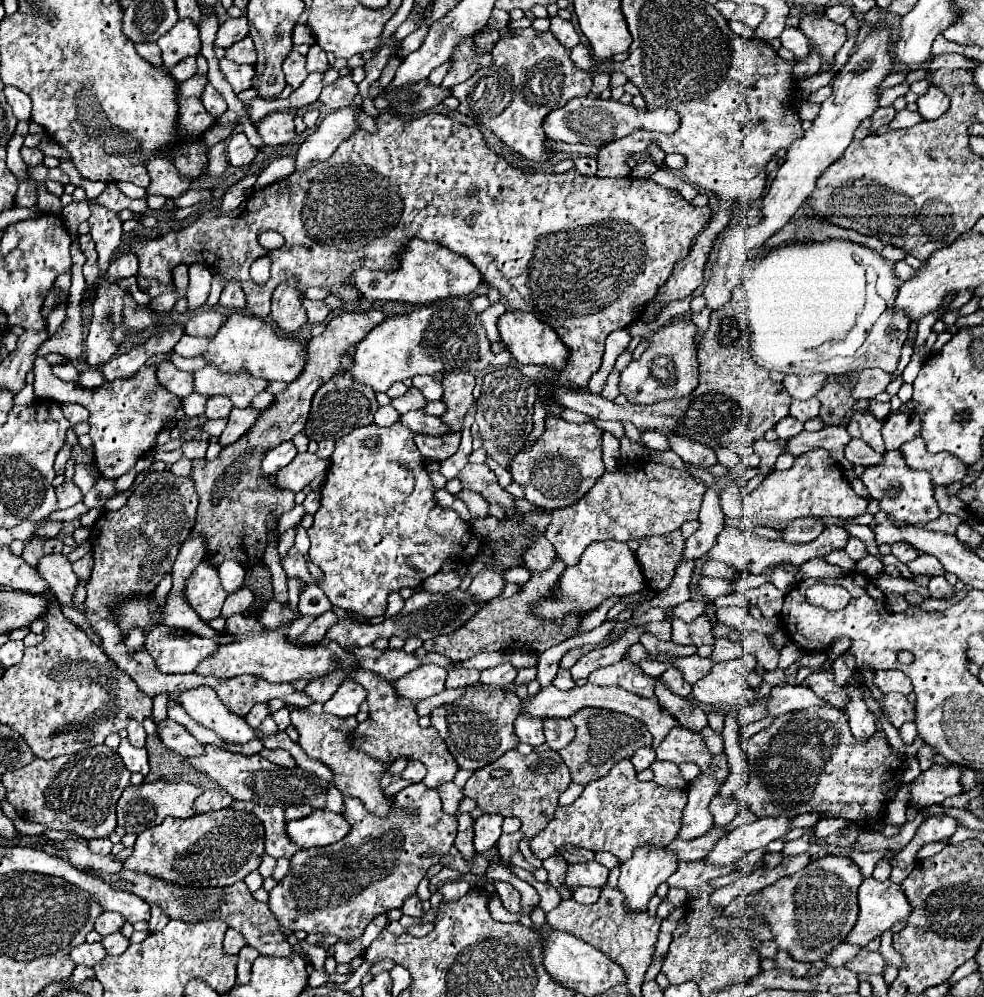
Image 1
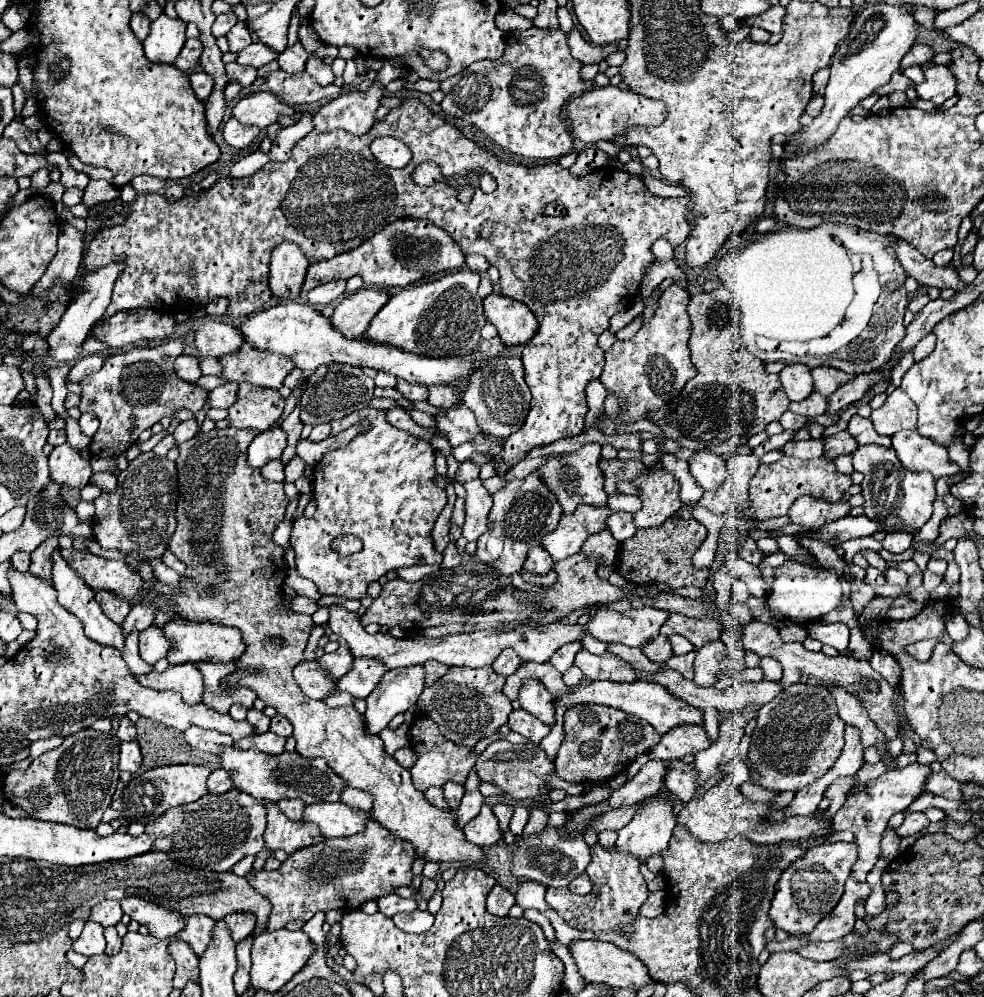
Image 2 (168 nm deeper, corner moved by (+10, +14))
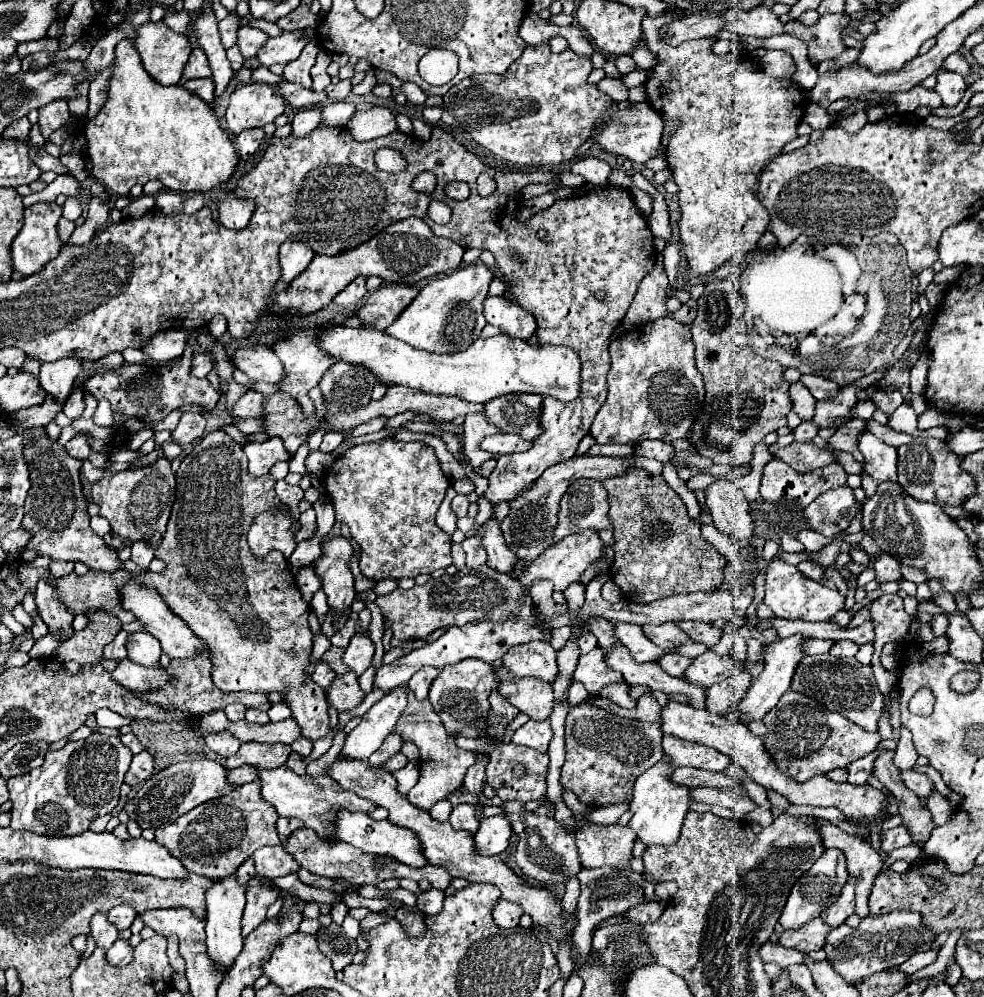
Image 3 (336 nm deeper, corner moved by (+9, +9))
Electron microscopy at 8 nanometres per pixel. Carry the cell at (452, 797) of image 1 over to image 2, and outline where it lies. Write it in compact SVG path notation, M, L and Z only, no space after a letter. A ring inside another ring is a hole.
M452 782L444 784L444 798L446 798L450 810L456 810L460 806L462 796L464 796L464 788L460 784L452 784Z

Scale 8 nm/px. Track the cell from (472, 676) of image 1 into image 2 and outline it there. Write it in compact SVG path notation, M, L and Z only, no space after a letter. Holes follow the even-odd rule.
M428 660L428 662L424 662L424 672L426 672L424 686L432 686L436 680L440 680L448 672L448 666L444 666L436 660Z

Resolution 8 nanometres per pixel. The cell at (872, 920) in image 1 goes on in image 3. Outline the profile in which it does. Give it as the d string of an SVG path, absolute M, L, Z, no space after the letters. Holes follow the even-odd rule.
M817 917L817 919L813 919L811 923L807 923L803 929L785 931L785 933L779 937L779 943L781 943L783 947L793 947L793 949L811 953L811 951L823 949L825 937L829 935L829 931L831 931L829 925L825 925L825 921L821 921L821 917Z

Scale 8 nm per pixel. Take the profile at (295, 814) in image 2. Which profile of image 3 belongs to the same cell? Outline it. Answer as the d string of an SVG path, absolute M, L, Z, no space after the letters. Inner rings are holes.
M279 817L277 819L277 831L279 831L279 837L281 837L281 841L285 841L295 829L301 829L303 827L303 823L295 817Z

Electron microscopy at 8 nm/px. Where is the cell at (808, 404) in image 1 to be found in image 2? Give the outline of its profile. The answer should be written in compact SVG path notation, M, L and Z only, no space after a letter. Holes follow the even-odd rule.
M812 392L812 396L808 396L808 400L802 400L800 404L790 404L790 410L796 414L804 414L808 418L814 418L814 416L824 414L826 406L828 406L828 398Z

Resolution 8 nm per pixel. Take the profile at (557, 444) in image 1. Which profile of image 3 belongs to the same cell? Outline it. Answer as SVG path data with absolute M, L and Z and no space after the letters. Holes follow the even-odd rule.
M581 479L575 481L563 495L561 499L561 511L559 511L559 523L555 527L555 541L561 541L565 535L573 535L579 533L583 529L611 529L611 521L609 521L609 503L607 503L607 491L603 487L603 483L599 481L589 481L589 479Z

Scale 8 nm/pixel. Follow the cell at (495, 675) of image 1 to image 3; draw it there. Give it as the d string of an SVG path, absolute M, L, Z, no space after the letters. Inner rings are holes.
M531 641L509 649L503 657L503 665L515 677L537 677L553 683L557 677L557 653L551 643Z

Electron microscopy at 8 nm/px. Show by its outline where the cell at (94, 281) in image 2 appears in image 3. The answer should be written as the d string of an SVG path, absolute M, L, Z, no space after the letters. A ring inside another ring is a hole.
M65 357L65 361L41 363L39 381L49 395L63 401L69 397L75 379L81 373L83 373L83 361L77 361L77 357Z

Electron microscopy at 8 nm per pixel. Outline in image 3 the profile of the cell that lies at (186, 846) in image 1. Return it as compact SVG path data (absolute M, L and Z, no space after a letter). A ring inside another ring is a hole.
M251 781L235 787L231 793L219 797L217 801L197 805L171 825L157 829L155 839L165 845L169 853L173 853L173 857L177 857L191 873L209 879L223 879L229 873L235 873L239 865L259 847L281 845L275 829L277 817L277 811L261 799L259 781Z

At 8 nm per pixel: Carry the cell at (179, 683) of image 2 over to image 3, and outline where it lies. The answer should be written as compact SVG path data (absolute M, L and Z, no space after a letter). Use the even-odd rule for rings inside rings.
M123 659L111 675L113 675L113 681L117 681L123 687L137 691L137 693L161 689L161 687L165 687L165 683L173 681L173 677L169 677L169 673L165 669L161 669L161 667L141 667L141 665L135 665L129 659Z

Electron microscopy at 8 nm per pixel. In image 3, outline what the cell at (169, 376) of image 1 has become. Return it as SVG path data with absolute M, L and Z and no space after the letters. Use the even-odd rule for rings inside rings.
M209 353L193 355L193 363L191 363L191 375L193 375L193 377L205 379L211 369L213 369L213 357L211 357Z

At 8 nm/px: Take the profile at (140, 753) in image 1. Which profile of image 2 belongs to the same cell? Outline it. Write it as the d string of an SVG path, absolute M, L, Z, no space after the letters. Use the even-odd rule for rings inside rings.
M122 742L120 744L120 770L126 770L130 774L138 772L142 766L142 754L138 742Z

